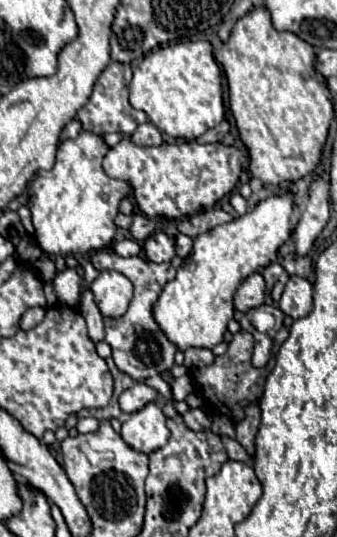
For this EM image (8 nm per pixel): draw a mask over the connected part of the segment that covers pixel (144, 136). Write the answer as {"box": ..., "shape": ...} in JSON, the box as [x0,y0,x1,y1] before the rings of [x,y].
{"box":[130,122,162,146],"shape":[[[152,122],[140,124],[136,128],[136,132],[130,136],[130,140],[136,146],[160,146],[162,144],[162,134],[158,132],[158,128]]]}

